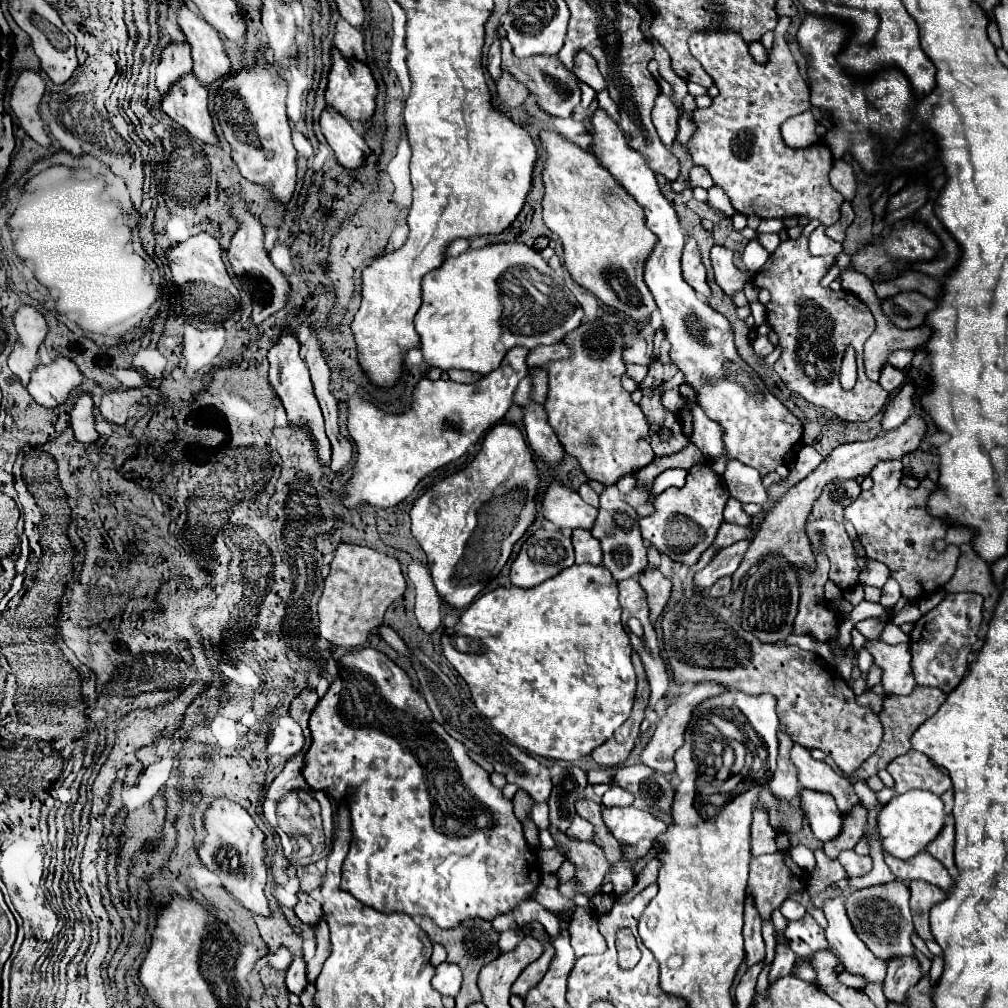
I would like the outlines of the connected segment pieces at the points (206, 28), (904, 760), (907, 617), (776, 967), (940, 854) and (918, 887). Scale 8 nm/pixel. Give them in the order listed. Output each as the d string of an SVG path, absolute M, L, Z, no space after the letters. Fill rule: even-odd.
M181 7L177 23L191 45L193 71L197 79L209 89L217 79L229 77L231 63L225 55L223 41L215 29L199 15L195 7Z
M913 749L907 751L907 755L899 755L897 759L893 759L887 771L895 779L897 793L905 793L911 789L927 789L941 795L951 789L951 779L943 775L927 755Z
M905 605L893 619L891 619L891 623L895 623L895 625L903 625L903 623L915 623L917 619L921 617L921 613L919 613L919 609L917 609L917 605Z
M779 945L777 947L777 957L775 957L775 961L773 961L771 969L769 969L769 983L775 983L779 977L791 973L793 963L795 963L795 953L789 947Z
M949 815L941 835L937 835L935 843L931 843L931 847L927 847L927 853L931 853L937 861L941 861L947 867L947 871L955 877L959 871L957 871L955 859L953 859L953 843L955 843L955 831L953 831L953 817Z
M909 881L909 891L911 891L911 913L913 913L913 923L915 931L921 939L929 941L933 939L931 927L929 927L929 911L933 905L941 903L947 899L947 893L935 885L923 883L923 881Z

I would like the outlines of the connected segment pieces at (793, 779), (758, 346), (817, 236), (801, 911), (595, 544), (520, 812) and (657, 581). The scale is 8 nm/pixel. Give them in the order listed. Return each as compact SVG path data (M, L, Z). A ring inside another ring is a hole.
M779 727L779 757L777 757L777 769L773 773L773 779L769 783L769 789L775 791L775 795L779 795L779 799L795 799L801 783L799 783L799 775L797 775L797 767L791 763L789 759L789 751L795 745L789 737L789 733Z
M757 335L755 341L753 341L753 349L755 349L755 353L759 357L767 357L773 351L773 345L771 345L771 341L769 341L767 335Z
M817 227L811 235L809 235L809 251L817 257L825 257L825 255L831 255L831 257L837 257L843 247L841 243L835 243L831 241L827 235L825 235L825 227Z
M783 903L779 909L787 919L801 919L805 915L805 907L801 903Z
M573 529L573 547L575 547L575 563L591 563L591 565L601 565L601 545L599 541L591 535L591 531L585 529Z
M517 791L513 797L513 807L515 807L515 815L521 821L523 817L527 817L531 813L533 807L533 799L525 793L525 791Z
M649 567L647 571L643 571L643 575L639 575L639 583L647 593L651 623L655 623L661 617L661 613L665 611L665 605L671 597L671 581L665 579L661 575L661 571Z

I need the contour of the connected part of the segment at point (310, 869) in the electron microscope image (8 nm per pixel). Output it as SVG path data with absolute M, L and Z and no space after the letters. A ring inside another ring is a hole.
M315 865L299 867L297 877L301 881L301 891L305 891L305 893L313 893L321 885L321 879L323 879L323 875L319 873L319 869Z

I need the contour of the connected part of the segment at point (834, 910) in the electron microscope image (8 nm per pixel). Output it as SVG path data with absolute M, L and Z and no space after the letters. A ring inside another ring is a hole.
M845 895L829 899L823 905L825 917L829 921L829 927L825 929L827 951L831 951L839 959L847 973L861 975L867 983L883 983L887 963L875 959L875 955L871 955L871 951L865 947L865 943L855 935L843 903Z

